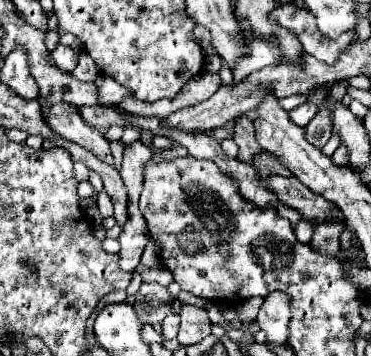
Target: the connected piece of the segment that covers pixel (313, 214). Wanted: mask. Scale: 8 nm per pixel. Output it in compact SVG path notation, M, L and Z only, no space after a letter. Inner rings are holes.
M272 176L272 180L264 182L264 186L268 186L278 198L280 202L288 204L290 208L296 208L298 212L302 212L304 216L324 222L328 214L336 214L338 218L342 218L340 210L324 200L322 196L314 194L312 190L306 190L306 186L302 186L302 182L298 182L298 178L284 178L284 176Z

